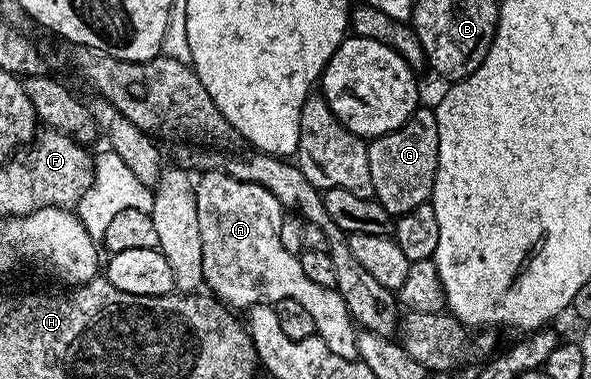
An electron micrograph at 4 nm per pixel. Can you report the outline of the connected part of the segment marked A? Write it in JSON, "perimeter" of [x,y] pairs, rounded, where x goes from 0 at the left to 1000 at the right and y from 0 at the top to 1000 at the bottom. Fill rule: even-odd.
{"perimeter":[[[354,451],[342,454],[332,470],[333,554],[337,557],[337,631],[340,633],[340,673],[343,678],[343,741],[354,763],[374,794],[382,794],[396,818],[420,818],[423,805],[467,807],[479,789],[499,789],[518,815],[526,842],[533,842],[536,865],[535,887],[560,916],[567,937],[574,937],[589,953],[606,950],[602,921],[602,889],[606,860],[597,834],[587,821],[587,799],[570,773],[569,760],[555,763],[540,757],[540,747],[523,734],[509,712],[509,681],[486,662],[475,639],[475,578],[479,544],[452,493],[433,488],[425,478],[401,472],[384,462],[379,451],[365,459],[367,478],[360,478],[362,459]]]}

